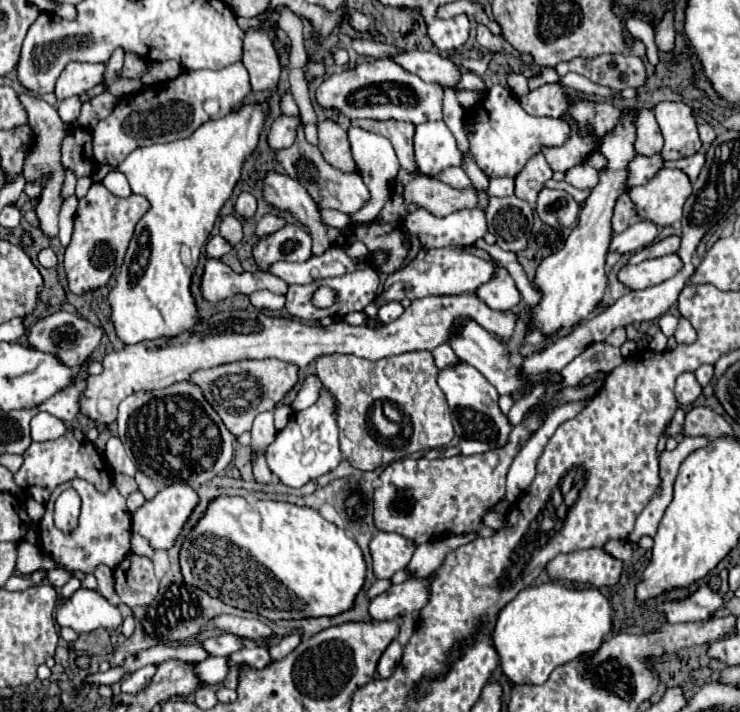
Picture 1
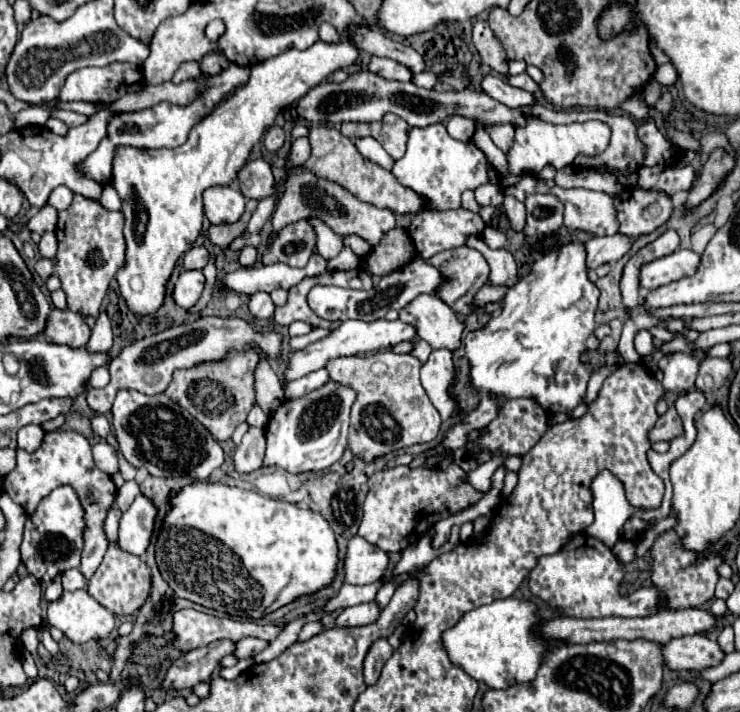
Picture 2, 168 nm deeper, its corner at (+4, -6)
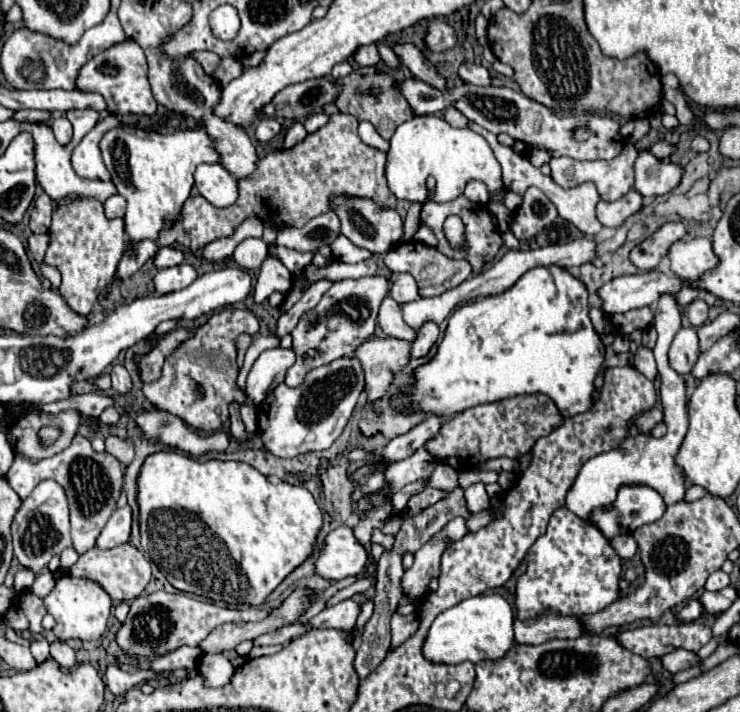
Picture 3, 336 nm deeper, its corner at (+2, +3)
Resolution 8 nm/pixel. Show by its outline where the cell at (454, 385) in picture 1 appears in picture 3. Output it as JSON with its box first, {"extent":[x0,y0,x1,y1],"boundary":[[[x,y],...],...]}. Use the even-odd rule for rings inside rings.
{"extent":[410,322,440,358],"boundary":[[[424,322],[418,330],[416,330],[416,340],[412,342],[412,348],[410,348],[410,356],[414,358],[422,358],[430,352],[430,348],[438,342],[438,336],[440,336],[440,330],[434,322]]]}

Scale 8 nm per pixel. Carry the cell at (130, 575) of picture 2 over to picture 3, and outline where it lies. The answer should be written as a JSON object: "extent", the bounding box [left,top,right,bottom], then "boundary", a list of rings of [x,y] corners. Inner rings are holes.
{"extent":[70,542,150,602],"boundary":[[[130,542],[120,544],[116,548],[110,550],[98,550],[98,548],[90,548],[88,552],[80,554],[78,562],[70,568],[72,576],[80,576],[80,578],[90,578],[94,582],[98,582],[114,602],[130,602],[134,598],[138,598],[142,594],[142,590],[146,588],[146,584],[150,582],[150,562],[146,560],[146,556],[134,548]]]}

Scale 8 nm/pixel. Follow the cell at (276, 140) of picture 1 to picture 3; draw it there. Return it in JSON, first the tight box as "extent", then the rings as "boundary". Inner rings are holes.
{"extent":[256,118,280,142],"boundary":[[[264,118],[260,120],[258,128],[256,128],[256,138],[260,142],[268,142],[272,140],[276,134],[280,134],[280,124],[274,118]]]}

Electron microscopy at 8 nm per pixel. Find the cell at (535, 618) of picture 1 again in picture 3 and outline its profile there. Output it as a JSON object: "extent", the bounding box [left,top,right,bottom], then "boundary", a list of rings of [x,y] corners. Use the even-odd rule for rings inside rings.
{"extent":[422,594,514,664],"boundary":[[[498,594],[492,596],[472,596],[456,606],[440,612],[422,644],[422,654],[426,660],[436,664],[460,664],[460,662],[480,662],[480,660],[498,660],[506,650],[514,646],[512,630],[512,606]]]}

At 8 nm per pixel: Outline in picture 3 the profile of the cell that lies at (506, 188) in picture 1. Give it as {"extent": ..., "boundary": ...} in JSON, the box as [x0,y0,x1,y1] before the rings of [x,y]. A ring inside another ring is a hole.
{"extent":[464,180,488,204],"boundary":[[[472,180],[466,184],[466,190],[464,190],[464,196],[474,202],[474,204],[486,204],[488,202],[488,190],[482,182],[478,180]]]}

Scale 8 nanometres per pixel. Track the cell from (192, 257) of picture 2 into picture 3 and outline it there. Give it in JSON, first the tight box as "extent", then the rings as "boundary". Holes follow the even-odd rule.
{"extent":[154,248,184,268],"boundary":[[[160,248],[156,254],[154,254],[154,266],[156,268],[170,268],[170,266],[178,266],[182,264],[184,260],[184,254],[176,248]]]}

